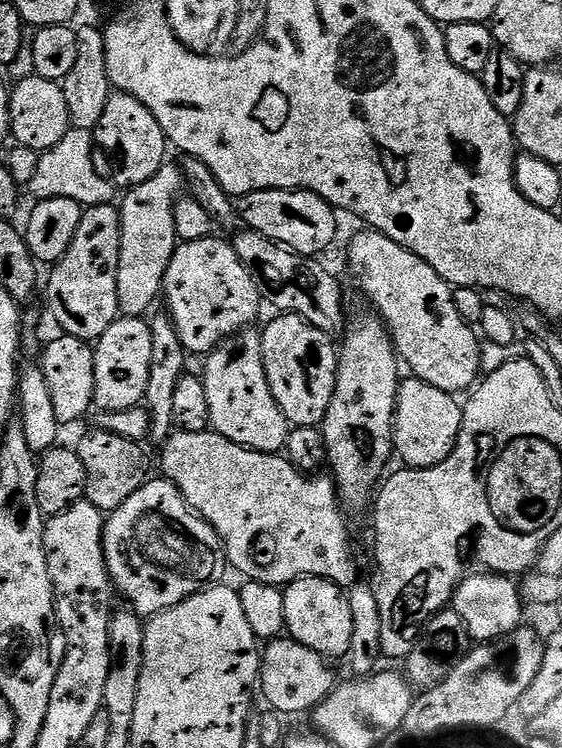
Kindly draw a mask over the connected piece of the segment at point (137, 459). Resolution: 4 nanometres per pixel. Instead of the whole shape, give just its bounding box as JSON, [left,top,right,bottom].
[75,430,150,514]

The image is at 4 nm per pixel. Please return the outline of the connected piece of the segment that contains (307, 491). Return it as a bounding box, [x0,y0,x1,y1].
[159,430,357,586]

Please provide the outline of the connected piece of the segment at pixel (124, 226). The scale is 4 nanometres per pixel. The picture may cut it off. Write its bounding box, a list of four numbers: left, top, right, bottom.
[118,162,186,317]

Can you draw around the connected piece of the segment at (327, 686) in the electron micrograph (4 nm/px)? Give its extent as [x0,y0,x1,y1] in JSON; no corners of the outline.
[258,638,338,717]

